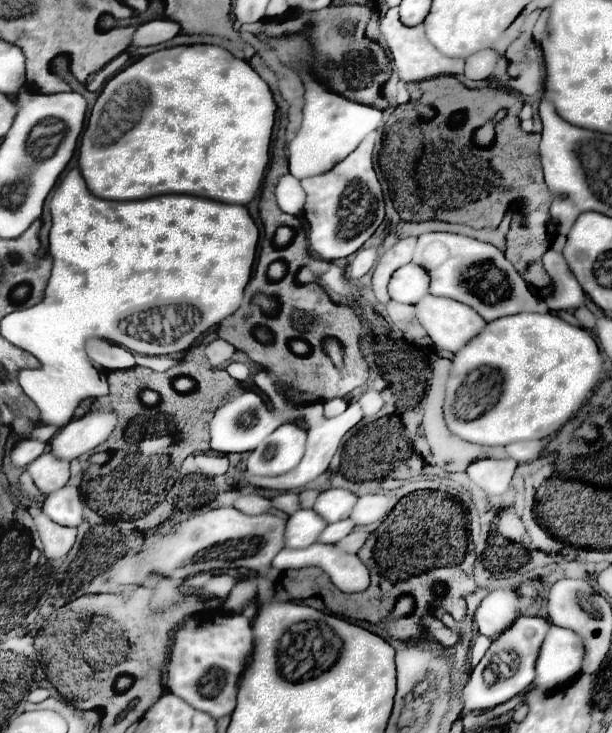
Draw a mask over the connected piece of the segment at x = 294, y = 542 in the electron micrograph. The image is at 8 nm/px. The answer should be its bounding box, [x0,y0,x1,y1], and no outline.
[285,509,327,549]

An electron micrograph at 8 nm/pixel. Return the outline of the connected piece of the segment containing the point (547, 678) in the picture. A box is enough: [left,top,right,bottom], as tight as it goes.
[533,625,585,691]

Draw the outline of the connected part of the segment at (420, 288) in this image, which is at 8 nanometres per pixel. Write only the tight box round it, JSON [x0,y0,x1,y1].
[389,265,429,303]

